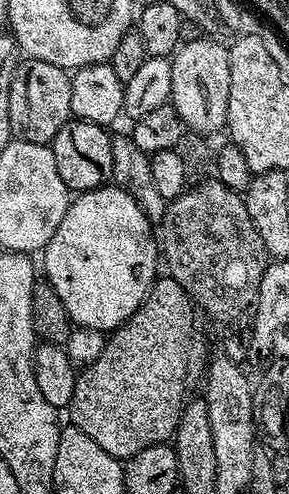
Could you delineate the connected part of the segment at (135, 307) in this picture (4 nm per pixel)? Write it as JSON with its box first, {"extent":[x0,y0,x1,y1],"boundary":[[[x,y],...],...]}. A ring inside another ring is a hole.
{"extent":[41,183,161,331],"boundary":[[[114,183],[80,193],[72,200],[65,211],[65,219],[61,219],[61,227],[57,227],[53,239],[49,239],[41,251],[41,269],[47,272],[47,284],[57,291],[57,297],[61,303],[65,303],[65,311],[78,328],[114,331],[139,310],[139,304],[147,297],[151,284],[157,279],[155,268],[161,265],[157,233],[151,229],[154,229],[153,222],[141,211],[133,195]]]}

